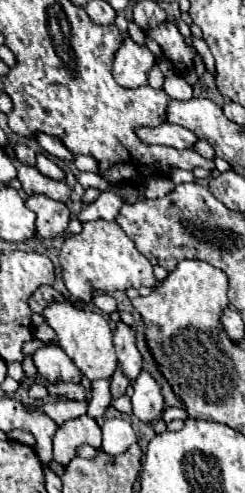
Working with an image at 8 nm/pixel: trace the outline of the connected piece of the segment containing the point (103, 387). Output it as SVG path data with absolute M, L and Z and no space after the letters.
M97 380L93 382L93 396L87 406L87 416L99 420L103 418L105 410L111 404L111 392L109 392L109 380Z

